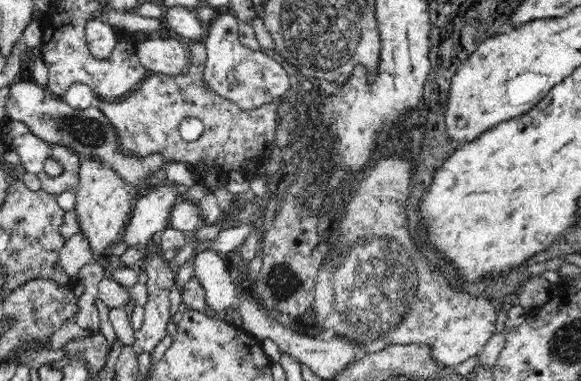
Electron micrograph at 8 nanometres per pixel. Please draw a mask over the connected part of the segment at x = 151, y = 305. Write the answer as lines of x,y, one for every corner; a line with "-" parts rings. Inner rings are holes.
151,242
144,247
149,252
147,252
147,256
139,268
149,277
149,282
146,284
147,289
149,289
149,298
144,306
145,313
142,327
135,331
135,344
133,344
132,348
138,356
141,356
141,354
149,354
151,356
155,352
157,344
168,335
167,326
172,318
169,313
169,296
174,282
174,268
169,266
165,258
160,258
160,250
155,248

